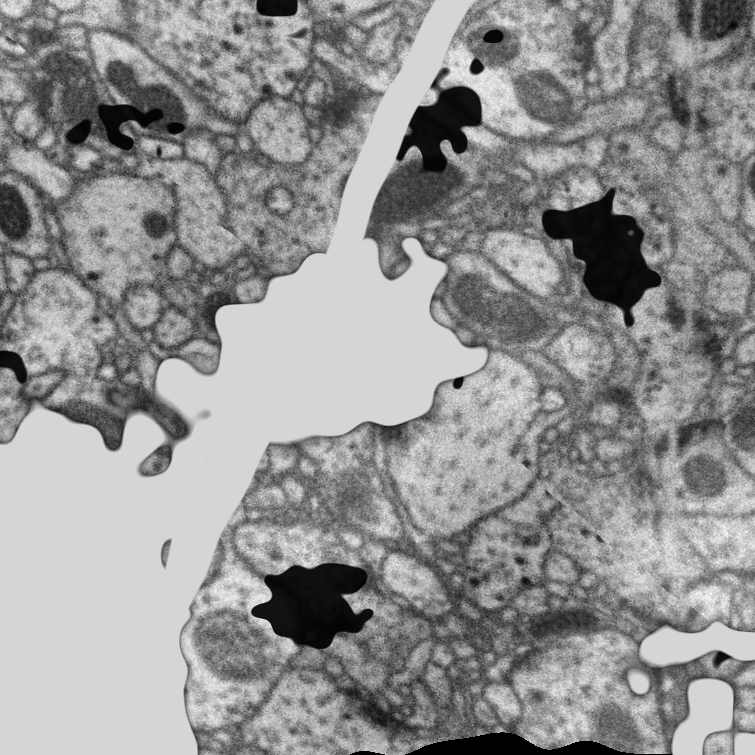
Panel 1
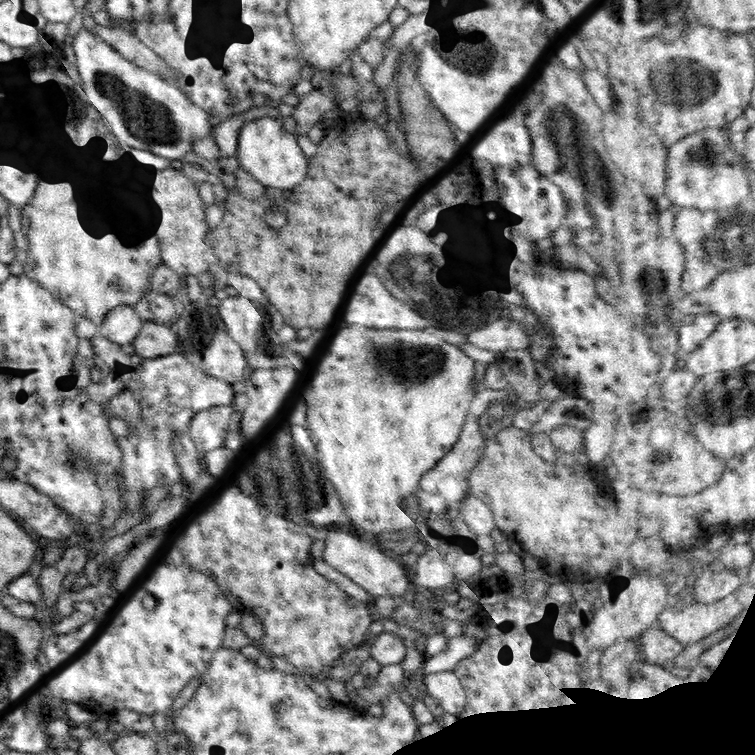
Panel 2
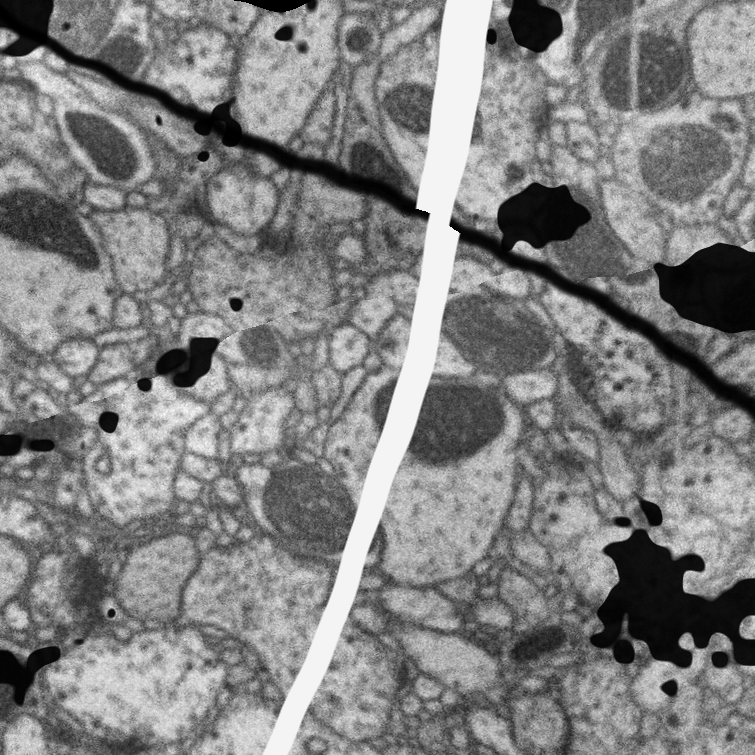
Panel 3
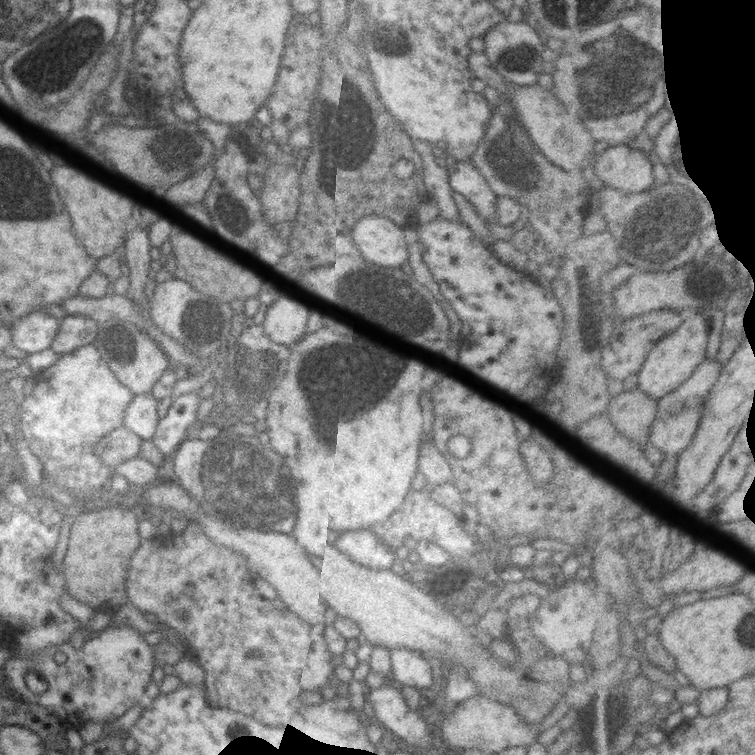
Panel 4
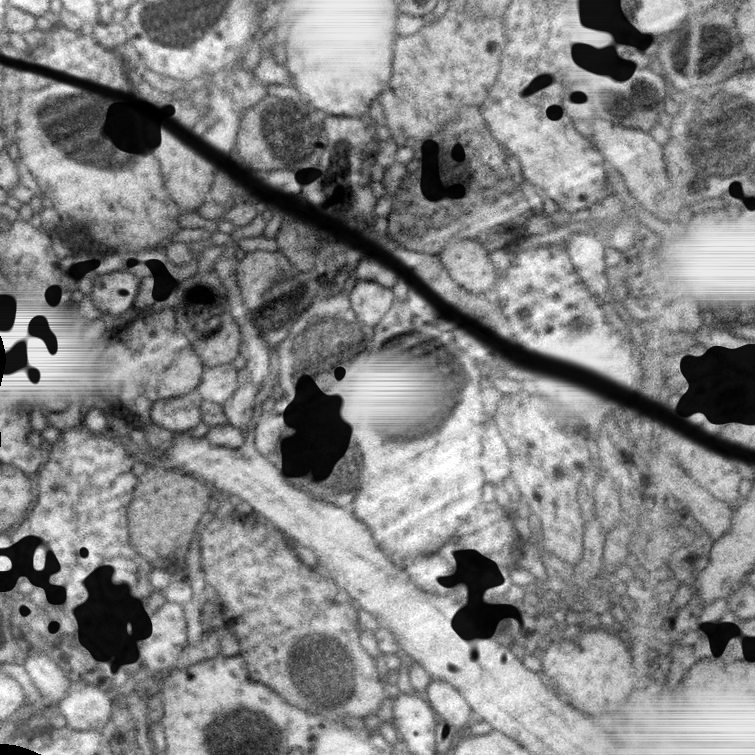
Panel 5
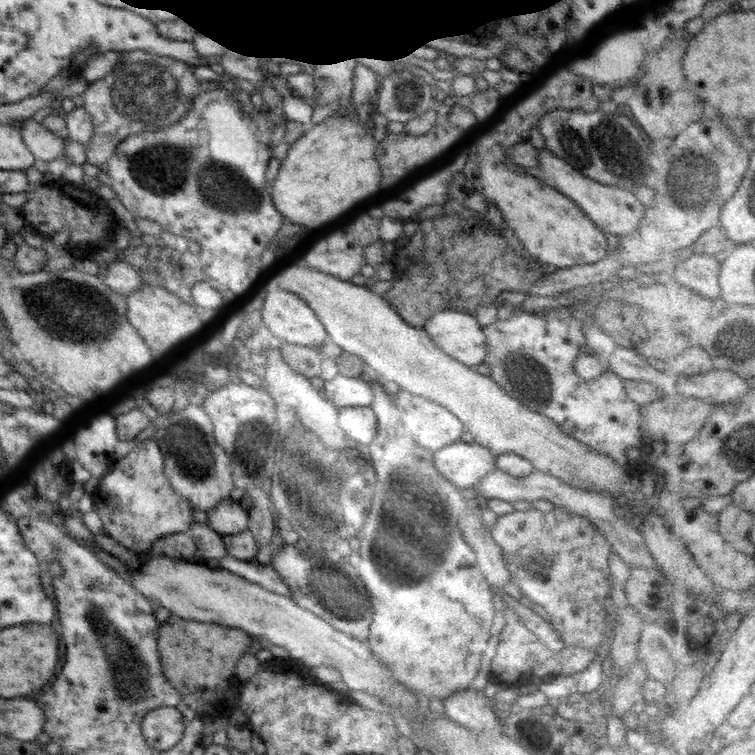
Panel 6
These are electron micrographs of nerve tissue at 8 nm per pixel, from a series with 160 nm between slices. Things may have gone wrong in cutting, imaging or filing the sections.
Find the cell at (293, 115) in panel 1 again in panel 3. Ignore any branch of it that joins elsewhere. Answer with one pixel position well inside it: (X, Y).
(236, 198)

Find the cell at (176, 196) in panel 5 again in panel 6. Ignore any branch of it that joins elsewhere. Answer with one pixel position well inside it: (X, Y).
(173, 333)

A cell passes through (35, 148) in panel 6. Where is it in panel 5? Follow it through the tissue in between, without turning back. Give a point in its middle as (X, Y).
(75, 0)

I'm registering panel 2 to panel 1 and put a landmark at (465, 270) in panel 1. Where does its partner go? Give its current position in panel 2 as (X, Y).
(406, 252)

